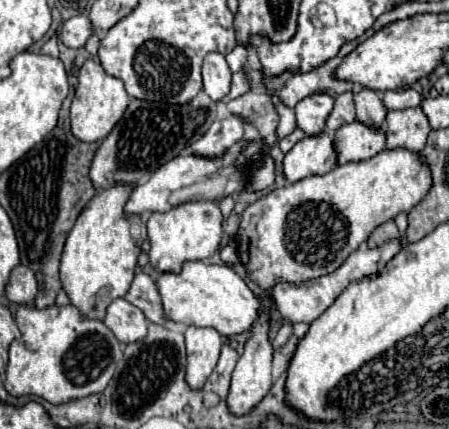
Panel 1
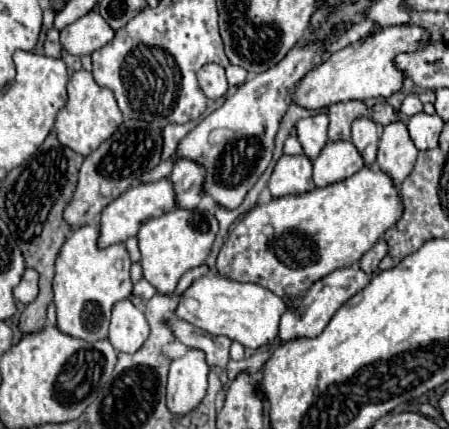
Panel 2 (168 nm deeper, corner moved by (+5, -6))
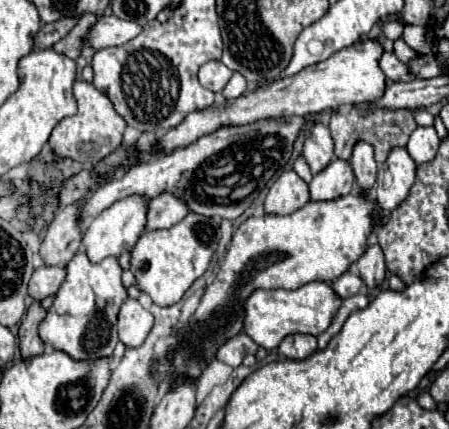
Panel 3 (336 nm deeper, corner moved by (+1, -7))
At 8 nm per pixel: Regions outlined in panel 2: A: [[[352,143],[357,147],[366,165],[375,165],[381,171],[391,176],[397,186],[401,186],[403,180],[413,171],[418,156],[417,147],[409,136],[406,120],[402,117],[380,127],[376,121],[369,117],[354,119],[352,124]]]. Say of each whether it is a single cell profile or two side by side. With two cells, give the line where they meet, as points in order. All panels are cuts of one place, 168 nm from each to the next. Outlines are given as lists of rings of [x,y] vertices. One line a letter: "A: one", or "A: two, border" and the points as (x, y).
A: two, border (381, 127), (378, 146), (375, 164)

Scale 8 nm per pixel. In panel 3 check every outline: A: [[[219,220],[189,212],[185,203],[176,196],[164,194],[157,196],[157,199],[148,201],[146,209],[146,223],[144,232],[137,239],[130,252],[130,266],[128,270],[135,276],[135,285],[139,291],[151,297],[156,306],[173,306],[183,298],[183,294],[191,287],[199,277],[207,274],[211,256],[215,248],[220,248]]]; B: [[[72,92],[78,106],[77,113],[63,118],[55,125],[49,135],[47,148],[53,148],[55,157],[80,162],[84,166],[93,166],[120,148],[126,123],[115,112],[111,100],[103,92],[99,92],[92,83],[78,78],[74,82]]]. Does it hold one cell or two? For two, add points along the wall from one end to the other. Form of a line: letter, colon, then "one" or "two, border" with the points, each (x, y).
A: two, border (188, 211), (179, 221), (167, 228), (144, 231)
B: one

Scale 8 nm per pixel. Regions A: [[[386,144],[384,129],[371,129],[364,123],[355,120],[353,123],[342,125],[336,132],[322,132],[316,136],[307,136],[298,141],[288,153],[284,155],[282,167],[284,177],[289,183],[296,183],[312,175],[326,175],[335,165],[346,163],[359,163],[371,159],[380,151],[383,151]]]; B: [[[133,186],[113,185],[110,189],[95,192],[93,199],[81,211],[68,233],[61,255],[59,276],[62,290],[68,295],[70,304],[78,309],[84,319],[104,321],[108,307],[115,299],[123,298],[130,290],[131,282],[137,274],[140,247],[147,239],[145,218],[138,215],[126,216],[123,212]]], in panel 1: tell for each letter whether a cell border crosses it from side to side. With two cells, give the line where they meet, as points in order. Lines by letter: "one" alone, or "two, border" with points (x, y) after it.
A: two, border (332, 133), (333, 148), (336, 163)
B: one

